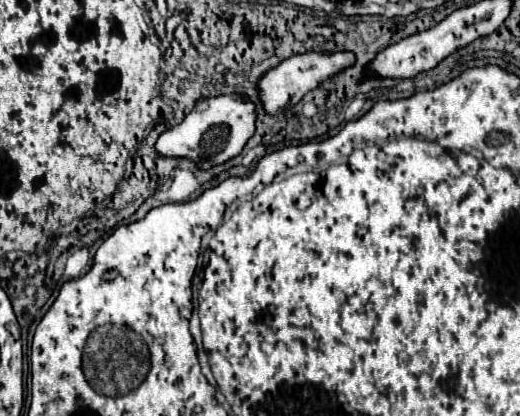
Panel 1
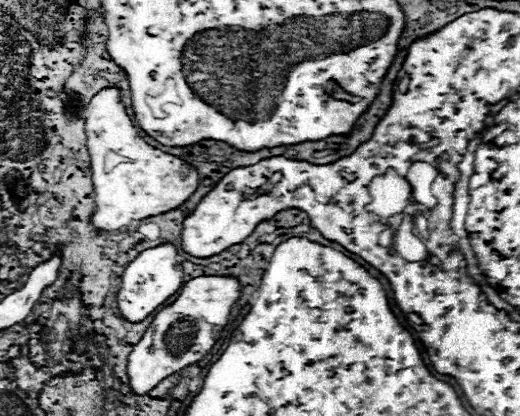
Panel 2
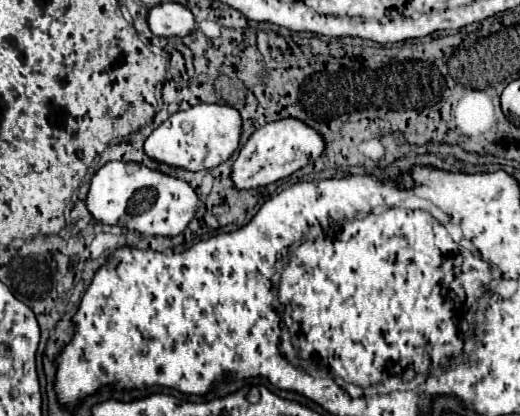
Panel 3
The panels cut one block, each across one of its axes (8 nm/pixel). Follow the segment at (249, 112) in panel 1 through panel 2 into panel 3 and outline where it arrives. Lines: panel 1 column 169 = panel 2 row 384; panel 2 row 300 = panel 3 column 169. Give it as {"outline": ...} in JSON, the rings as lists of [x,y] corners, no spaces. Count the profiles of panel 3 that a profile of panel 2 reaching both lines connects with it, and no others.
{"outline":[[[114,160],[100,166],[92,176],[86,206],[102,224],[116,224],[150,236],[176,236],[192,222],[198,194],[186,180],[150,170],[138,162]]]}

